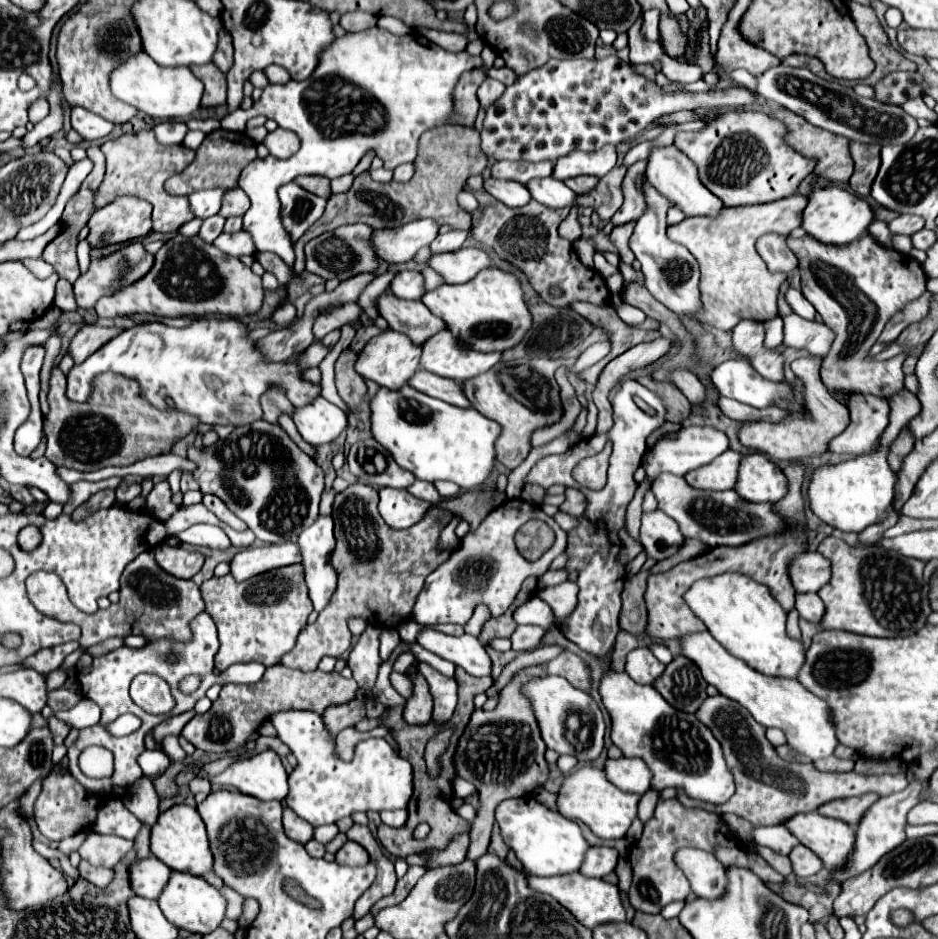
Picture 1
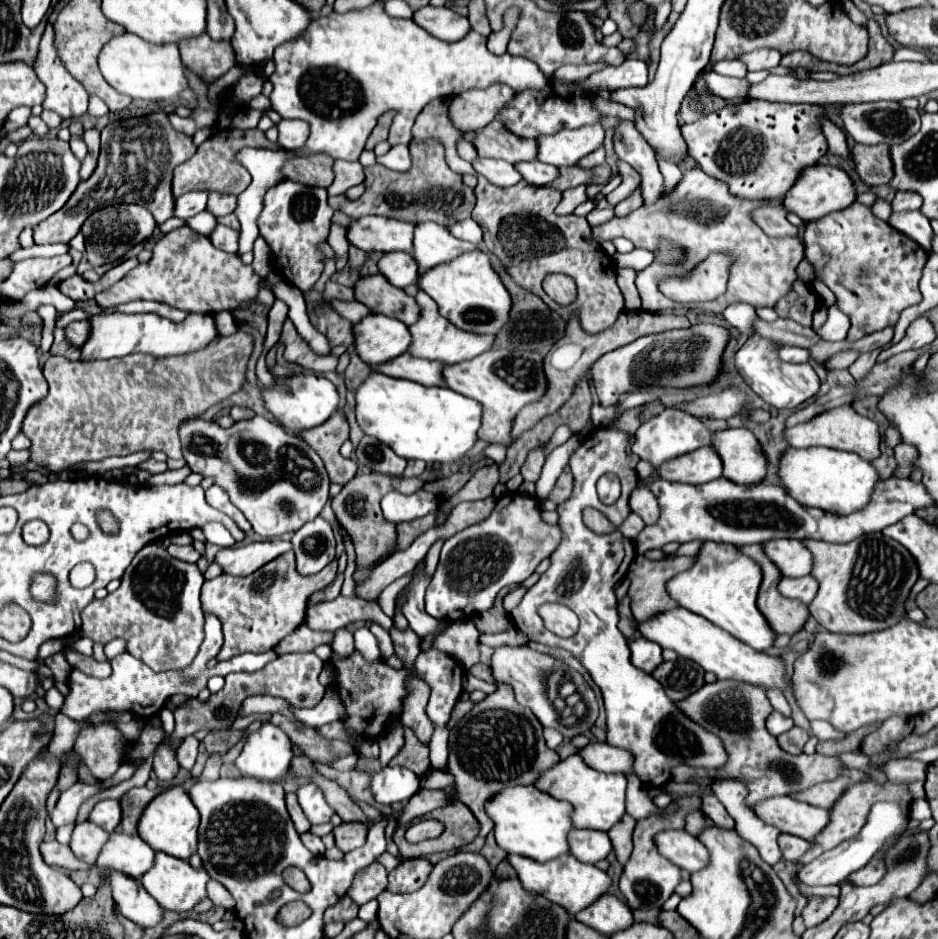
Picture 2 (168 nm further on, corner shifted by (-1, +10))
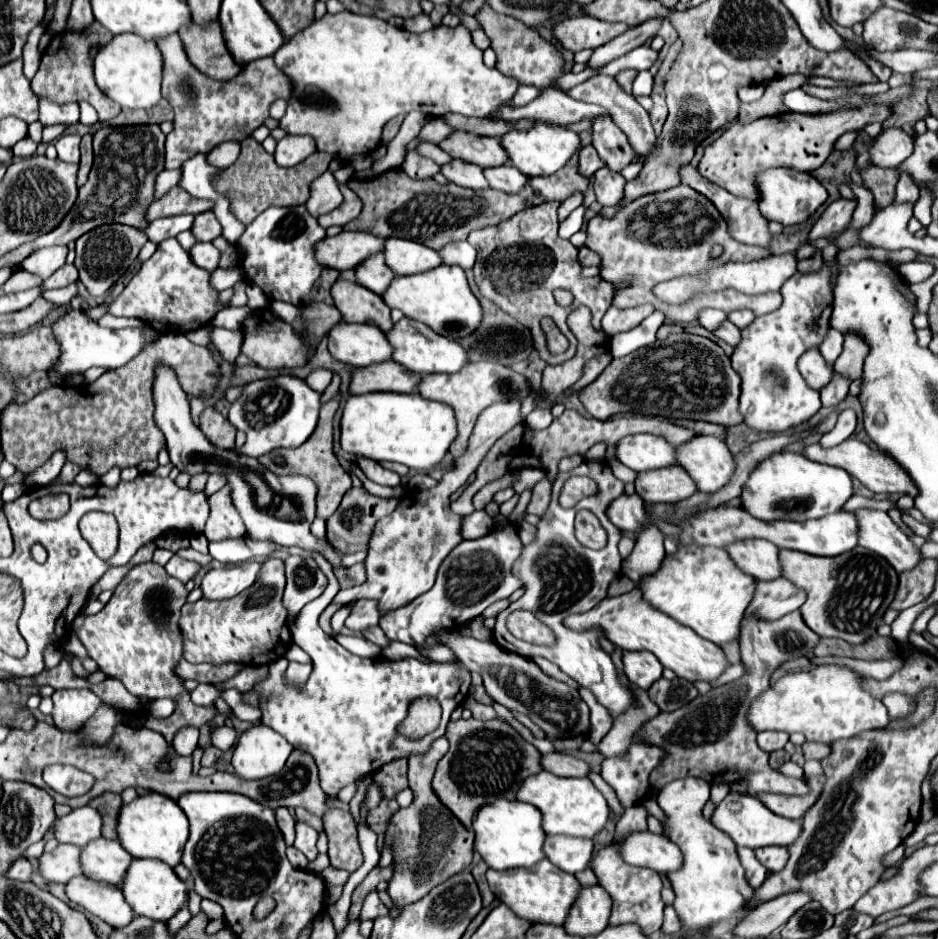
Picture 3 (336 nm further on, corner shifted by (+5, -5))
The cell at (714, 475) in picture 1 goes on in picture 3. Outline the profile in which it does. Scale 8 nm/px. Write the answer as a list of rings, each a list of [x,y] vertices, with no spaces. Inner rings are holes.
[[[681,466],[641,472],[635,480],[635,488],[647,504],[677,504],[697,492],[695,480]]]

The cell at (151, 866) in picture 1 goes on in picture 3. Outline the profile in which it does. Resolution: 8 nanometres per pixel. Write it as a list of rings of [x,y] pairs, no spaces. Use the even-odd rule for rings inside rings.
[[[93,840],[81,852],[83,874],[97,882],[121,886],[133,856],[117,840]]]

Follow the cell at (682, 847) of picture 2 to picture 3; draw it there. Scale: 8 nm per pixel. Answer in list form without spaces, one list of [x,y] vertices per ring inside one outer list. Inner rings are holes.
[[[633,832],[621,840],[621,854],[625,862],[633,866],[651,868],[659,874],[677,872],[683,866],[683,854],[679,846],[663,834],[653,832]]]

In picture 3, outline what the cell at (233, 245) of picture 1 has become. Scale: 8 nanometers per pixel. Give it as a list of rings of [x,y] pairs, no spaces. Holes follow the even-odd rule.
[[[199,242],[195,244],[195,248],[189,250],[189,254],[193,256],[193,262],[209,272],[213,272],[219,266],[221,260],[221,252],[211,244],[211,242]]]

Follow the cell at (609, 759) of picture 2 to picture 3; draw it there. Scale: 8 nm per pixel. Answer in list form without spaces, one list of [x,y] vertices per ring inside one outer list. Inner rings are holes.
[[[553,752],[553,754],[545,754],[541,758],[541,764],[545,770],[557,774],[557,776],[589,776],[591,766],[585,760],[579,760],[571,754],[563,754],[563,752]]]

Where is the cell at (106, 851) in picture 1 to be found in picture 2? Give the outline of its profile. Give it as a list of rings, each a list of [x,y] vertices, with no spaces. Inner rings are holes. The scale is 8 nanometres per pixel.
[[[83,821],[83,823],[75,825],[69,847],[77,859],[81,859],[85,863],[95,863],[101,847],[105,845],[107,839],[109,839],[107,831],[103,831],[95,823]]]

